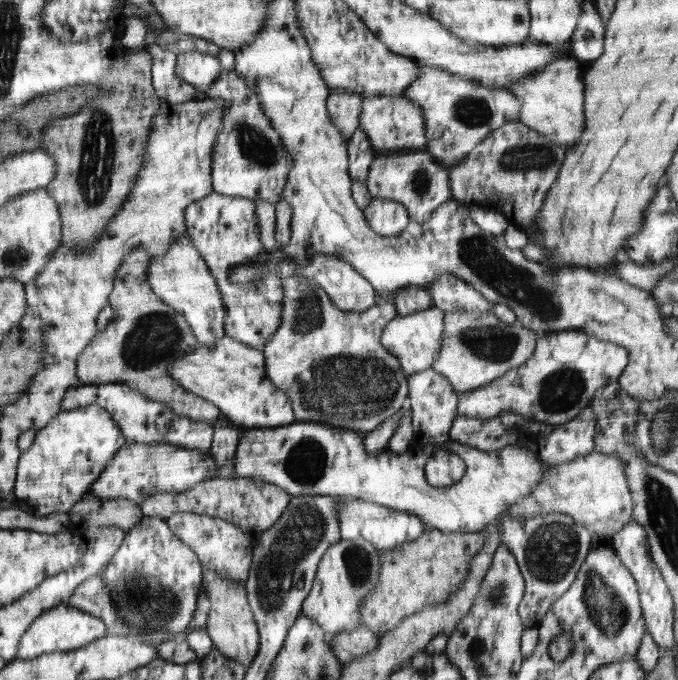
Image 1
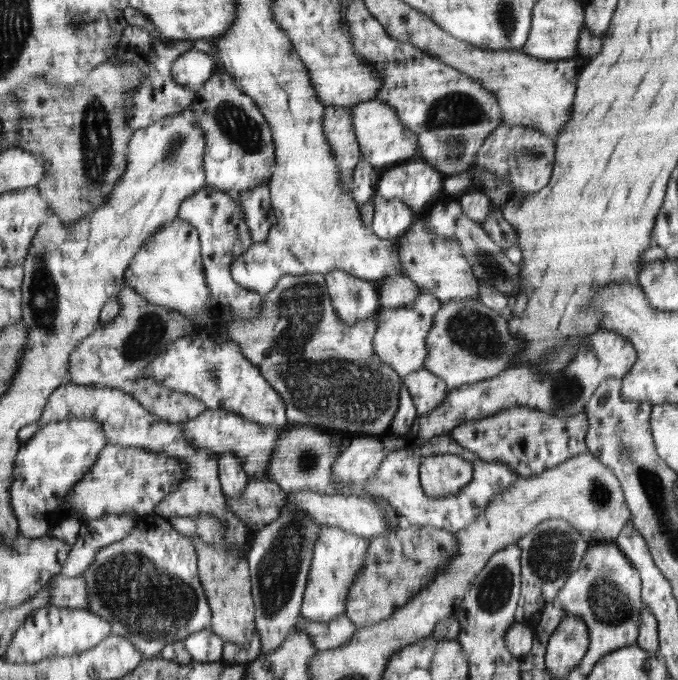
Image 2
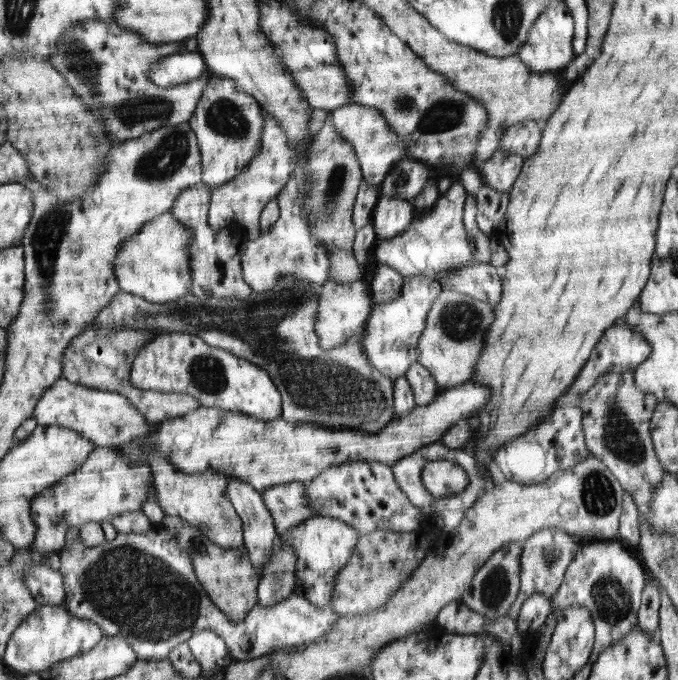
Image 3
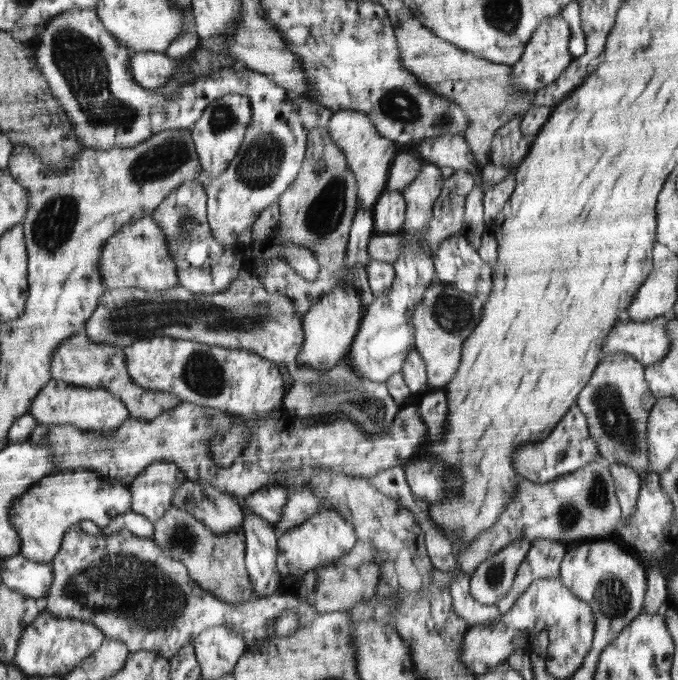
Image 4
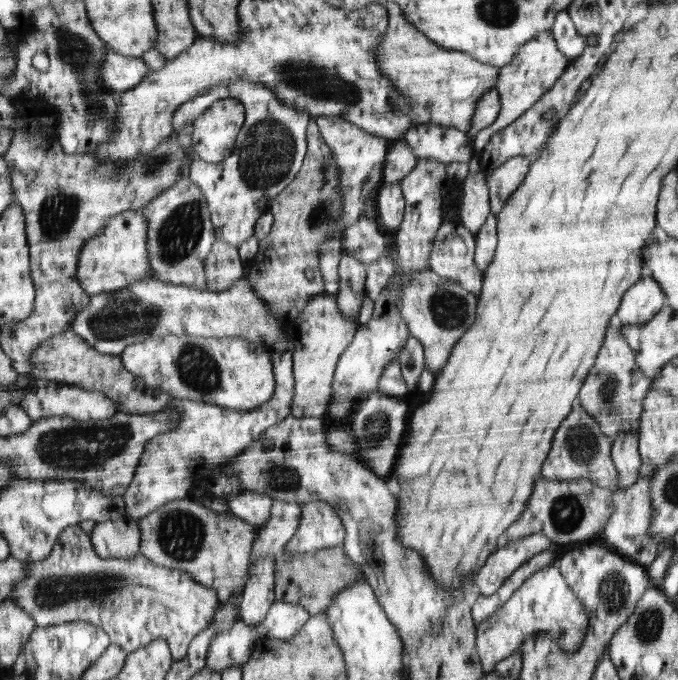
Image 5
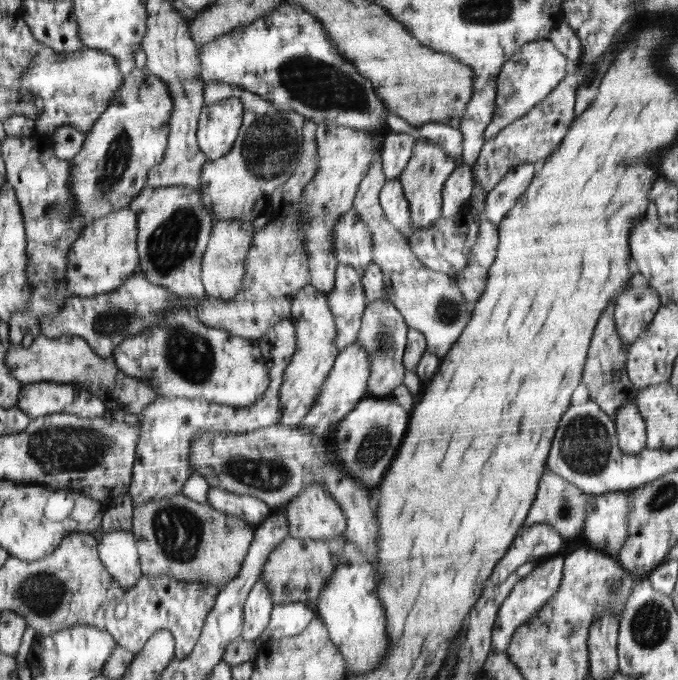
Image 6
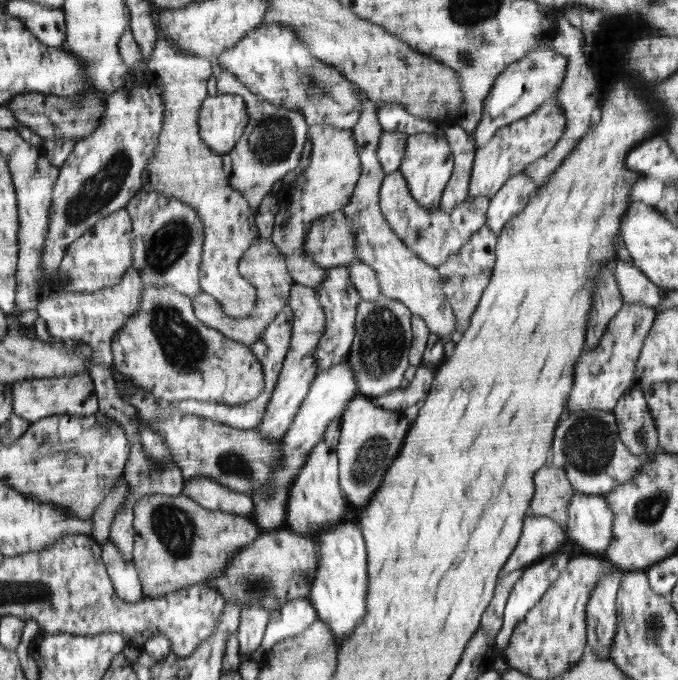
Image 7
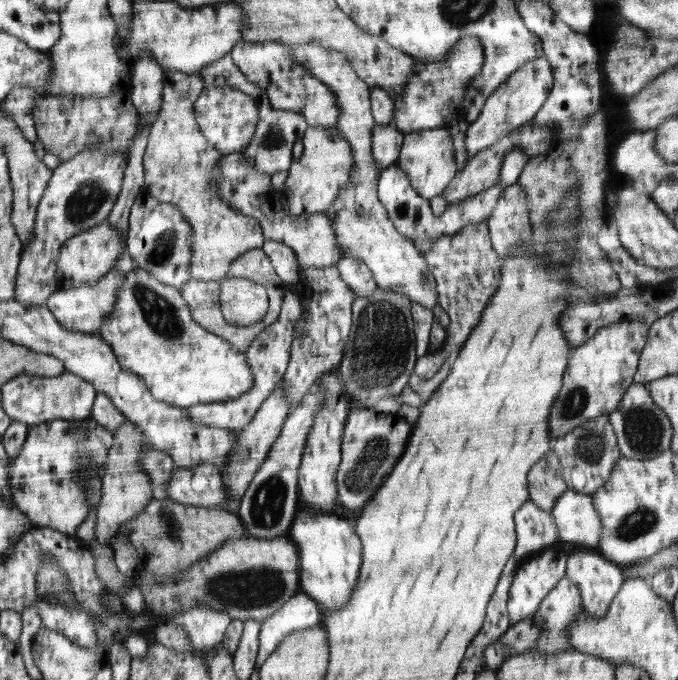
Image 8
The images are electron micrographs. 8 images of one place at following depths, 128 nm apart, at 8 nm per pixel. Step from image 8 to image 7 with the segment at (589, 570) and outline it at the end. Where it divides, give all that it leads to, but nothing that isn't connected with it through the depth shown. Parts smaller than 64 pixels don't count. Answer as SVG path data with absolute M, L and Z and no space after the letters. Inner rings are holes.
M613 567L599 580L587 604L587 642L600 659L608 660L617 631L617 592L624 571Z

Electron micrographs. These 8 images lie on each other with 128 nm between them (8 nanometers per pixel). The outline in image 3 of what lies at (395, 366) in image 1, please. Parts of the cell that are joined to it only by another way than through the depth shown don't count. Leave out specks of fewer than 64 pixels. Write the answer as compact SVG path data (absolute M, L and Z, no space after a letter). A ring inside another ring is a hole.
M284 278L280 286L269 292L254 293L248 299L214 299L209 295L203 297L188 294L178 301L156 304L148 302L138 295L122 291L114 300L103 308L95 321L95 328L100 329L152 329L164 333L183 332L198 335L210 346L220 347L247 359L250 363L264 368L274 379L282 395L283 414L286 422L295 424L311 424L326 427L349 428L371 434L386 428L386 424L394 418L394 380L382 374L370 362L360 341L348 341L335 346L332 350L324 350L319 343L316 332L316 321L319 314L319 286L306 280L290 280Z

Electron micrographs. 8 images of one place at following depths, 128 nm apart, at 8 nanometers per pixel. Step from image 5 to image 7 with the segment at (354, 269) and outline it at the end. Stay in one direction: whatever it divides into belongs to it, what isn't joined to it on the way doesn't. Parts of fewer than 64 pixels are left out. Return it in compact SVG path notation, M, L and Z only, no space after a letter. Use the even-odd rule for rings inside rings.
M346 267L328 268L327 278L314 290L319 296L320 306L327 317L325 334L319 340L316 351L314 351L316 364L318 364L319 370L323 372L323 370L331 369L332 366L347 360L357 331L355 318L361 297L354 288L354 284L350 282L350 273Z

